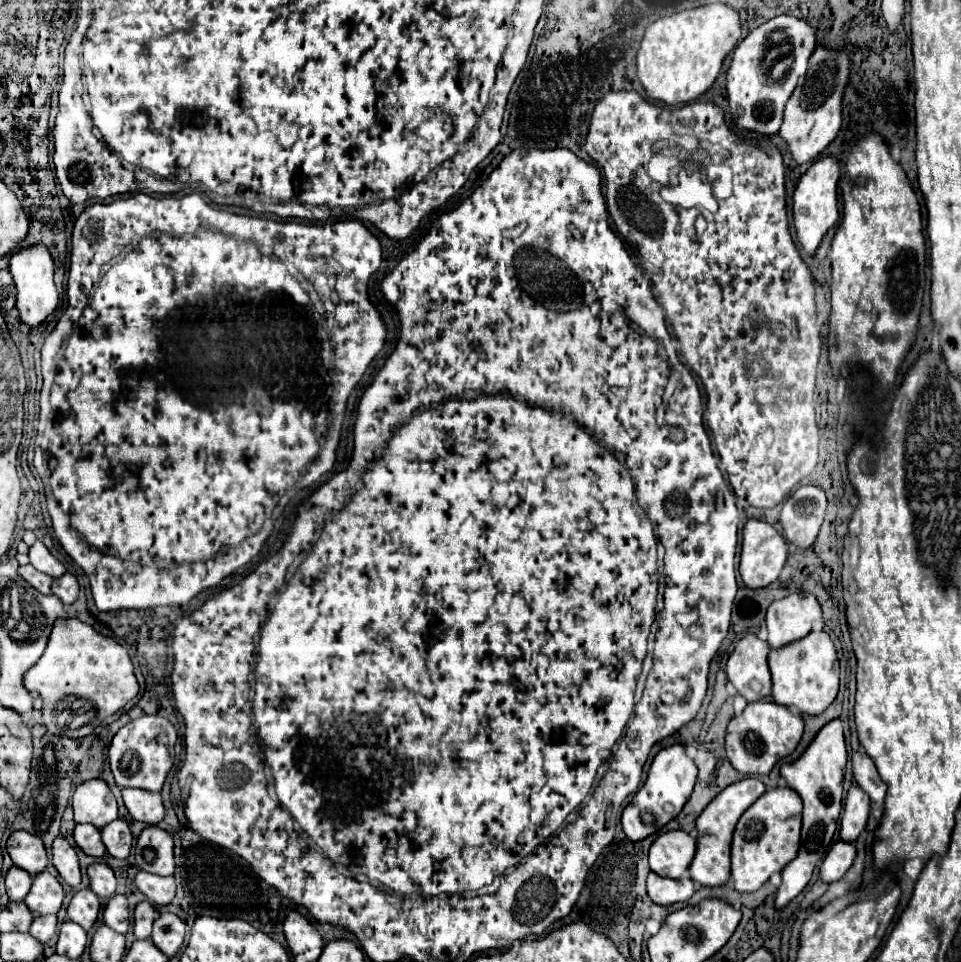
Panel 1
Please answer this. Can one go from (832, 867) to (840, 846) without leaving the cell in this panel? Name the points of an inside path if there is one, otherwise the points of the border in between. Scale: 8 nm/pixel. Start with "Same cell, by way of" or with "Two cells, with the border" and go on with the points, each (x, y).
Same cell, by way of (835, 857)

